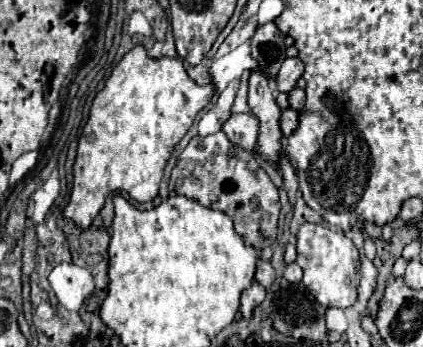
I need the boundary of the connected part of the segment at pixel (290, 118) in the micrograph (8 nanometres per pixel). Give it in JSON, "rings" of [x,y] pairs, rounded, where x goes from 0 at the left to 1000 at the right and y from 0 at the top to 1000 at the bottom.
{"rings":[[[688,308],[674,314],[669,331],[664,331],[664,378],[669,378],[669,389],[683,395],[697,378],[702,360],[707,360],[707,320],[697,320]]]}

